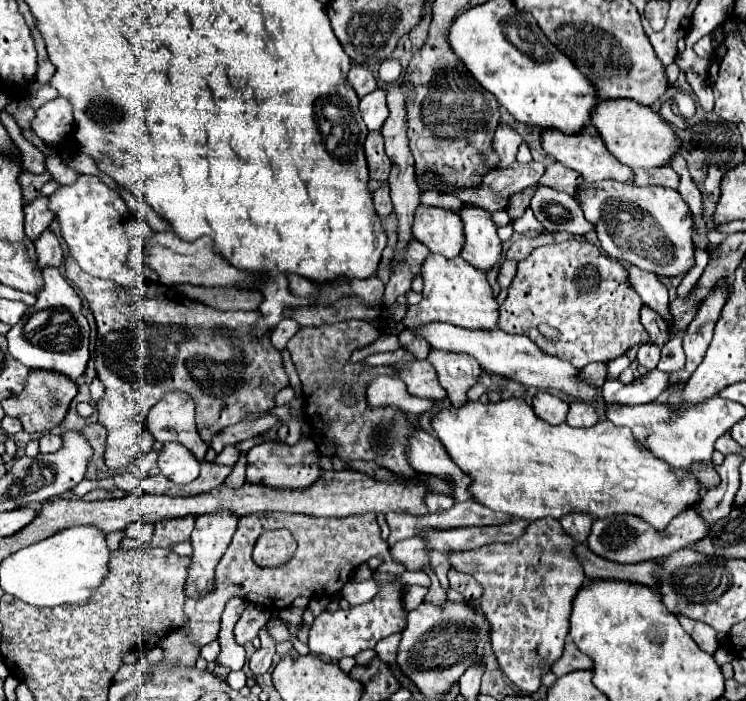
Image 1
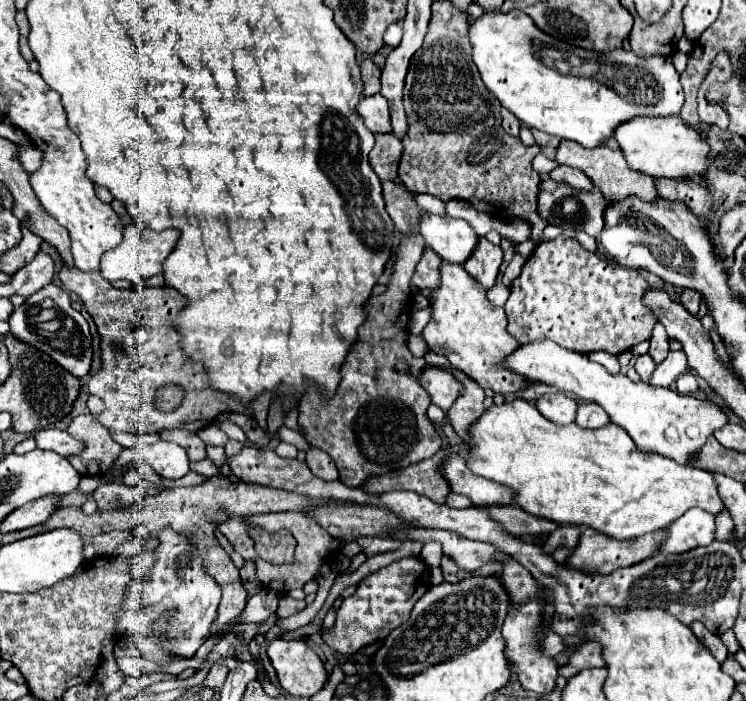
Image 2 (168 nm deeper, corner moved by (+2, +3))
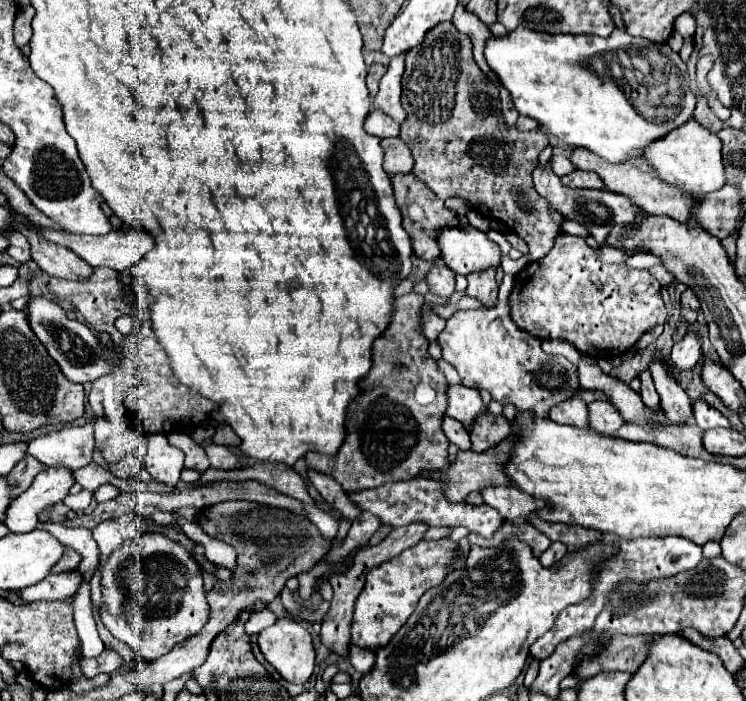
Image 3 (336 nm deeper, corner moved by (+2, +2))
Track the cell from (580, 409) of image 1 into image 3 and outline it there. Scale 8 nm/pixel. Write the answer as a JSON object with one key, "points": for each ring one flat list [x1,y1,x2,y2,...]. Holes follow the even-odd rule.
{"points":[[594,400,588,408,590,408,590,428,604,436,612,436,618,428,626,424,626,418,622,418,622,414,608,400]]}

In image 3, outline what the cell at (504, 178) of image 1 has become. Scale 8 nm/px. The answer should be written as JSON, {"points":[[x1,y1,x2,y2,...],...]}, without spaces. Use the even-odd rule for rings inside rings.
{"points":[[556,154,556,156,552,158,552,170,556,172,556,176,564,176,564,174,576,170,576,168,574,168,574,164,570,162,568,156,564,156,564,154]]}

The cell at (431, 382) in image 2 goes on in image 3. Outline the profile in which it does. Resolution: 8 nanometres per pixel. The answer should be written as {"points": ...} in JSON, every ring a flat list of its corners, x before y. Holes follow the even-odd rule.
{"points":[[450,386,448,388,448,410,446,416,456,418,462,422,462,426,470,432,474,420,488,410,488,406,482,402,478,390,466,388,466,386]]}

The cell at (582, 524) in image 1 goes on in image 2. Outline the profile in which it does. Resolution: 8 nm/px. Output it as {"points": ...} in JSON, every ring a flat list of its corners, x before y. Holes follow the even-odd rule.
{"points":[[558,525,556,531,550,533,546,545,544,545,544,553,552,553,558,545,574,549,578,545,578,537,580,537,580,527,574,525]]}

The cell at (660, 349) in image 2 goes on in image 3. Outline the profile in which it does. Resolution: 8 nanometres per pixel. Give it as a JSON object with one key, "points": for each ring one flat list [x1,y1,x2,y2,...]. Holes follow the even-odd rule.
{"points":[[662,360,650,362,650,372,656,384,656,390,660,394,660,406,664,410,664,416,670,424,692,424,692,400,688,394,676,384,676,380,670,374,670,368]]}

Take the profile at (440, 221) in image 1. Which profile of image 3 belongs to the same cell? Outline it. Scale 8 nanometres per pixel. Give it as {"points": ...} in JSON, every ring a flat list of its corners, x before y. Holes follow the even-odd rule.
{"points":[[456,226,440,230,438,242,442,246,442,258,454,274,466,276,470,272,482,272,492,266,500,266,500,248,476,228]]}

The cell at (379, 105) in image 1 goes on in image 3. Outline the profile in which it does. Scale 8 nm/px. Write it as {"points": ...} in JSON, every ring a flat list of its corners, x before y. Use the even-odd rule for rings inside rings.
{"points":[[372,110,366,118,366,126,364,126,372,136,378,138,388,138,388,136,398,136,400,134,400,124,394,122,392,118,388,118,386,114]]}

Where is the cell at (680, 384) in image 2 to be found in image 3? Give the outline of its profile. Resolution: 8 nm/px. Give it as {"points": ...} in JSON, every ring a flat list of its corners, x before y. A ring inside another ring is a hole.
{"points":[[696,400,694,402,694,420,702,430,710,430,710,428,730,428,728,418,724,418,716,408,708,406,704,400]]}

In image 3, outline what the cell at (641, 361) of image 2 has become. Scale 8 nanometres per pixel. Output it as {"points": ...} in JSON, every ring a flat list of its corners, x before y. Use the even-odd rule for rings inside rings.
{"points":[[648,370,640,372,640,382,642,382,640,396,642,396,644,406,648,406,652,412,658,412,660,410,660,398,658,398,658,392,654,390,654,382,652,382]]}

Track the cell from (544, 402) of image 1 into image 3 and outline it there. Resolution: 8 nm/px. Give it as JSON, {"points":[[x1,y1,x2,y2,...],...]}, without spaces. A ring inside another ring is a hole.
{"points":[[574,396,574,398,554,406,554,410,550,410,550,420,558,422,558,424,580,428,580,430,588,430,590,428,588,404,582,398]]}

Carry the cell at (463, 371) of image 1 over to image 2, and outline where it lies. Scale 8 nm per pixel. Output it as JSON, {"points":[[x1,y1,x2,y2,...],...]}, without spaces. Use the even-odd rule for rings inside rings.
{"points":[[450,363,446,365,446,371,452,373,456,377,456,381,462,385,460,397,454,401,454,405,448,409,448,417,450,423,454,427,454,431,460,435,460,439,468,439,466,437,466,429,470,427,470,421,476,421,482,411,484,411,484,391,478,383,474,383,470,377,466,377,466,373,454,369]]}

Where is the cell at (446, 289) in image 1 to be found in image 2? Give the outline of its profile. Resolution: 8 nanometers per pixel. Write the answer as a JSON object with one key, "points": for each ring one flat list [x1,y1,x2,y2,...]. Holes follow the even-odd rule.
{"points":[[442,261,440,287,430,291,432,317,422,331,422,337,432,351,444,355,456,369,462,369,482,389,492,389,500,395,516,393,526,387,526,379,514,371,498,367,498,363,520,343,514,341,514,337,510,337,506,331,504,309,494,307,486,293,486,287,482,287,470,273,466,273,462,265]]}

